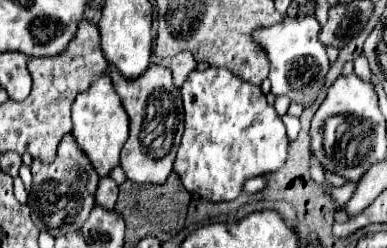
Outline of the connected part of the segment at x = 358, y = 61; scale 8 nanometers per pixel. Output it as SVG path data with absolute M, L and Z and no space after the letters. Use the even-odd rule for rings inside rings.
M361 54L361 56L357 56L355 60L353 60L353 66L355 66L355 74L359 76L359 78L363 78L365 82L369 82L371 80L371 70L369 70L369 64L367 64L367 58Z

